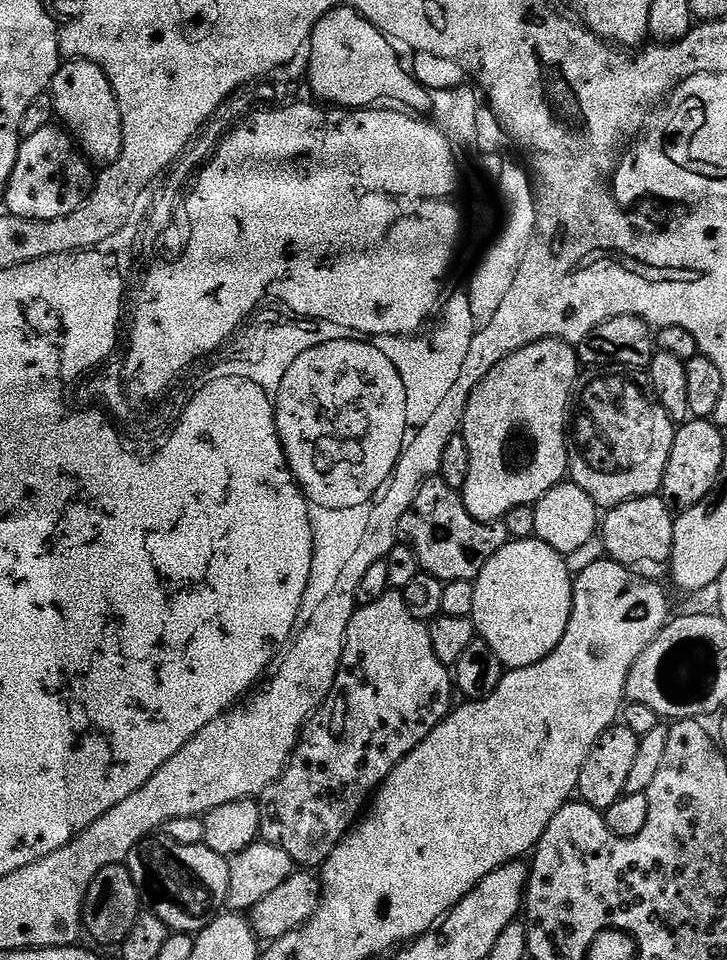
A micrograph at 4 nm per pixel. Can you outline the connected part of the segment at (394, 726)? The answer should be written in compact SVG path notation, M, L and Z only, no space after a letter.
M390 590L385 596L378 598L378 602L357 607L348 627L348 636L344 639L344 653L340 659L340 669L336 675L332 692L320 707L319 712L304 725L304 731L300 733L300 743L292 751L284 773L280 775L279 780L275 780L262 793L260 834L263 843L273 844L286 850L286 854L290 854L290 858L305 869L319 869L330 858L330 854L338 847L340 841L352 831L354 825L361 819L366 805L371 801L376 789L384 783L384 779L395 770L396 765L402 763L404 757L410 755L448 717L448 713L454 707L452 696L454 697L453 673L442 662L438 662L438 658L434 658L434 646L430 646L428 624L425 621L416 620L414 614L410 614L410 610L406 610L406 602L399 591Z

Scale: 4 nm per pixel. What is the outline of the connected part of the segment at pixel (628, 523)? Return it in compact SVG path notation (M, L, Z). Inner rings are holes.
M663 495L643 496L634 498L630 502L622 502L616 508L609 508L602 516L602 539L604 551L617 564L636 566L632 564L664 564L667 565L672 558L676 521L673 509Z

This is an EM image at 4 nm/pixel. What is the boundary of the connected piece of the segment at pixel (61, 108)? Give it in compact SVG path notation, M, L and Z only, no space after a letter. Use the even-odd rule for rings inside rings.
M61 63L52 80L50 95L55 119L67 129L79 151L93 165L107 166L118 162L124 141L122 116L118 110L118 102L114 98L114 90L106 74L97 64Z

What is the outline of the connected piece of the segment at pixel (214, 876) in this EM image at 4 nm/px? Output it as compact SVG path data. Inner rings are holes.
M160 838L141 840L140 845L131 852L126 861L126 867L134 878L143 903L147 907L148 904L152 907L149 908L151 915L160 919L173 933L187 932L189 934L200 933L225 911L230 886L228 866L229 861L225 857L214 854L214 850L207 848L204 843L182 846L181 844L169 844Z

